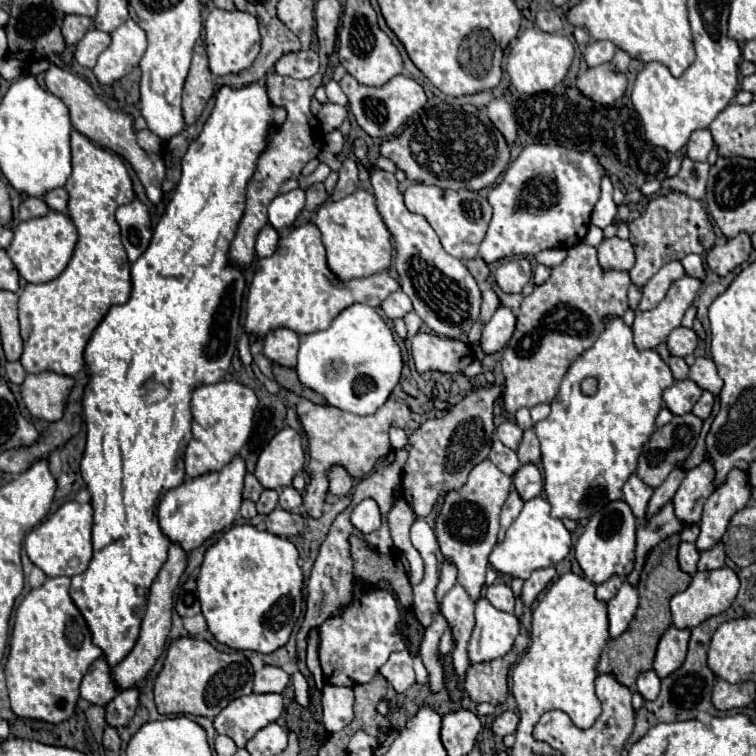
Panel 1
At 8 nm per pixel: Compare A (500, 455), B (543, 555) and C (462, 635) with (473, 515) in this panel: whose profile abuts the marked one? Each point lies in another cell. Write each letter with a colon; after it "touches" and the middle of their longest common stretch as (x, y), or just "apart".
A: touches (499, 468)
B: touches (490, 553)
C: touches (466, 591)

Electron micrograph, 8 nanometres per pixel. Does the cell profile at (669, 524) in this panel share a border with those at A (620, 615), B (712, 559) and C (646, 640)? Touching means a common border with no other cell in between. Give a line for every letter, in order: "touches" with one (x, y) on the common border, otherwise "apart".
A: touches (630, 583)
B: apart
C: touches (647, 559)

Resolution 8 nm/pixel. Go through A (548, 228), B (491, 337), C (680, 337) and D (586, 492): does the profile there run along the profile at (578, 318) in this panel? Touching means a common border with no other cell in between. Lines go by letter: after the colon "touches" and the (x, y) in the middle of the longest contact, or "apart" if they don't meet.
A: touches (574, 244)
B: touches (511, 336)
C: apart
D: touches (582, 352)

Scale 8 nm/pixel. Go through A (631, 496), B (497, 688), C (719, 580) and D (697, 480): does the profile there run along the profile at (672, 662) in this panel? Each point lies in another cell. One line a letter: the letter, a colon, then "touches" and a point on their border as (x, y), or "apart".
A: apart
B: apart
C: touches (680, 628)
D: apart

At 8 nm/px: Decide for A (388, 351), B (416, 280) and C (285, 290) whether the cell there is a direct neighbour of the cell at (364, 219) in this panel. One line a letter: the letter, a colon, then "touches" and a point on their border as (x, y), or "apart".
A: apart
B: touches (384, 224)
C: touches (328, 264)

